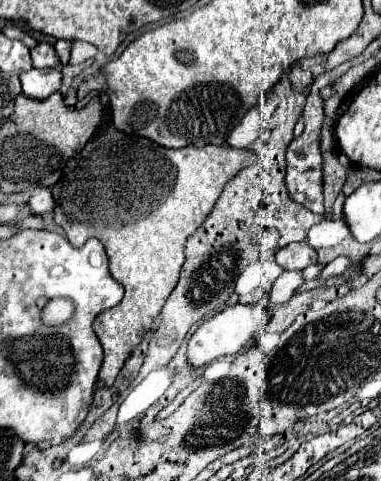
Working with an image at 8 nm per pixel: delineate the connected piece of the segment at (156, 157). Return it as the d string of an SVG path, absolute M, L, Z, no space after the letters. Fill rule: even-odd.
M110 127L102 135L90 139L86 147L66 163L62 177L52 187L56 203L54 221L66 231L72 245L84 245L88 237L100 239L110 259L112 277L124 285L124 299L94 319L94 331L104 349L104 361L100 367L100 381L104 385L114 383L124 361L130 357L130 351L140 343L144 333L150 331L152 321L158 317L168 295L176 287L184 263L186 237L204 223L222 187L238 171L256 161L258 155L252 149L232 149L230 145L188 145L182 149L166 149L146 137L126 135L116 127Z

